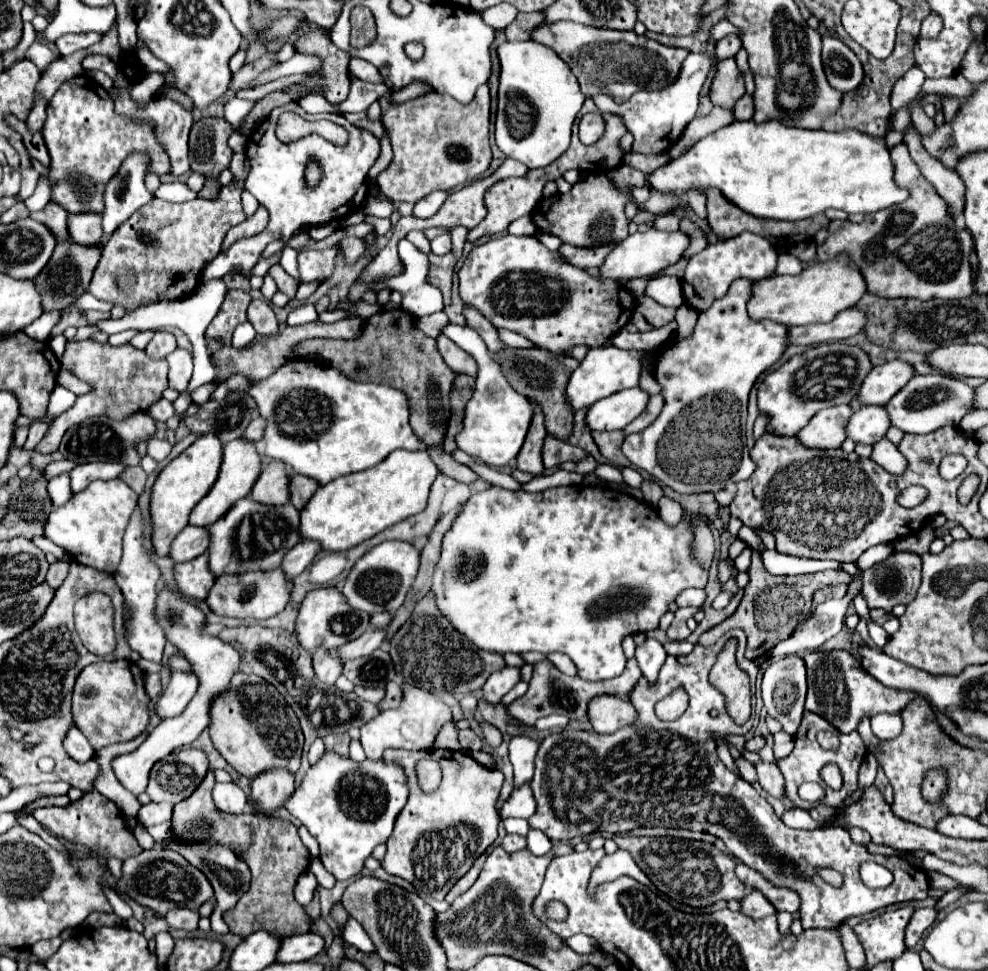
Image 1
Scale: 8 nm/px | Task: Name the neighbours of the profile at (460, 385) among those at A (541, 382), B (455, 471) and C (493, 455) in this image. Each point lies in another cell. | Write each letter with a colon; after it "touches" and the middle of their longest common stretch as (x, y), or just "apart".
A: apart
B: touches (445, 451)
C: touches (463, 414)

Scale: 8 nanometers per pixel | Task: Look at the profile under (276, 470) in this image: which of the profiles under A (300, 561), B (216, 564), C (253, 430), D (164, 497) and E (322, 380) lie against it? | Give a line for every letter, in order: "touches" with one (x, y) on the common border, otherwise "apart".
A: apart
B: touches (267, 503)
C: apart
D: apart
E: touches (282, 461)

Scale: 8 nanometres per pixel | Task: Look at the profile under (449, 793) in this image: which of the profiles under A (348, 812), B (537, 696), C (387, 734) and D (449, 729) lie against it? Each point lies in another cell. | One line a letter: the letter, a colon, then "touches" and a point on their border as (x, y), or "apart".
A: touches (408, 794)
B: apart
C: touches (404, 748)
D: touches (447, 749)

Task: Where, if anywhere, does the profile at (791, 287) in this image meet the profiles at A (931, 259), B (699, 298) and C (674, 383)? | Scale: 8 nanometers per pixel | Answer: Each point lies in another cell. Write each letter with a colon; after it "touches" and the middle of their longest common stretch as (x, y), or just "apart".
A: touches (851, 262)
B: touches (763, 277)
C: touches (764, 318)

